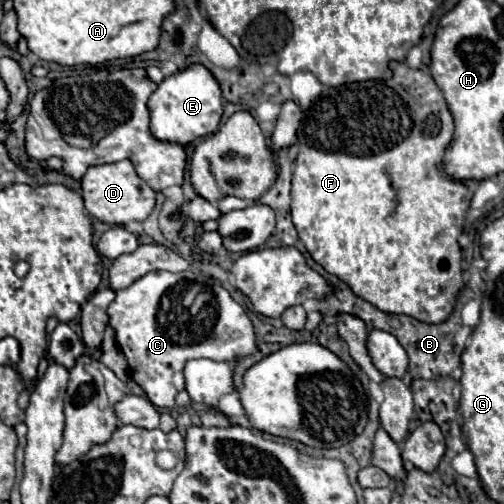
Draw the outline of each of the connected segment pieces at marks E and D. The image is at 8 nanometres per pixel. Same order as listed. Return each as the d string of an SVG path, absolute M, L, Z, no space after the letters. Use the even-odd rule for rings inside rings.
M191 64L177 74L167 76L151 94L147 106L151 110L151 134L157 140L185 146L219 128L219 120L223 116L223 94L219 82L211 72L207 72L207 68L203 68L203 64Z
M131 160L91 166L81 180L81 192L85 200L85 210L93 218L105 224L121 226L131 220L143 222L155 208L155 190L135 172L135 166L131 164Z

